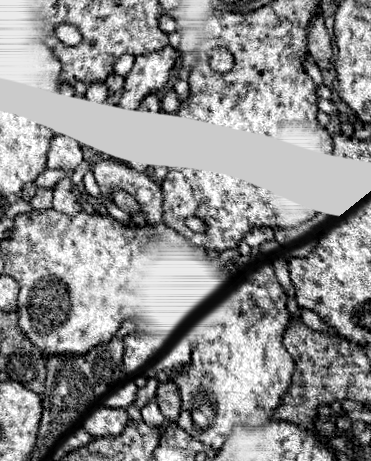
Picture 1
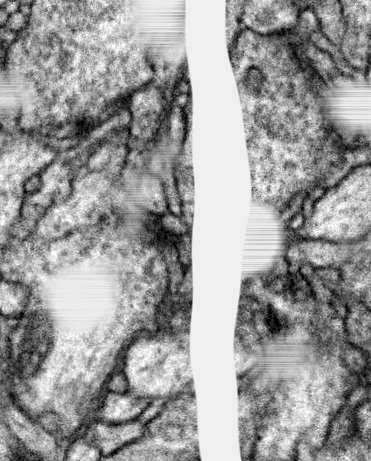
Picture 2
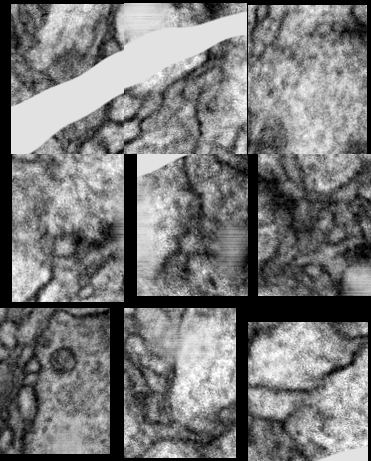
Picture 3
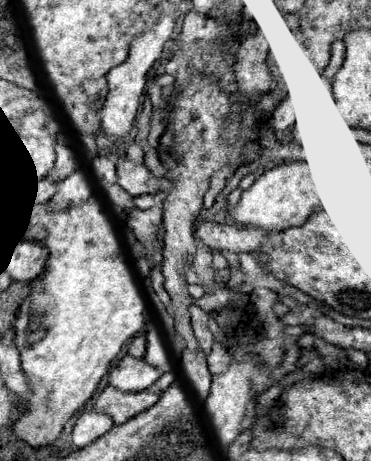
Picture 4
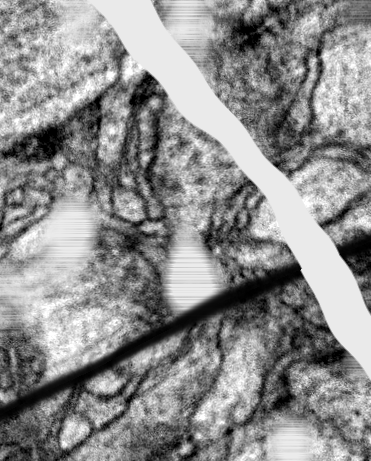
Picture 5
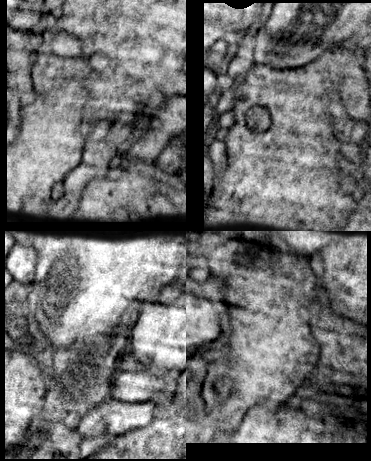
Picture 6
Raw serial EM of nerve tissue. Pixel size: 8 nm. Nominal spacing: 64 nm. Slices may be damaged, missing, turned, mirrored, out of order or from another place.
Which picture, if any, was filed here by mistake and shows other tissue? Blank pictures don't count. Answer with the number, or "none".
none

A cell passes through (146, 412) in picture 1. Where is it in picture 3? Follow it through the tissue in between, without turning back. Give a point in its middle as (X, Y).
(176, 91)

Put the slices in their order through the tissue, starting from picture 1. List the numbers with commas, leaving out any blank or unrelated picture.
1, 6, 3, 2, 5, 4

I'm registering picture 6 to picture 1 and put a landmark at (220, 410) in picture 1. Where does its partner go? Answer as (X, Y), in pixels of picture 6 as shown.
(244, 382)

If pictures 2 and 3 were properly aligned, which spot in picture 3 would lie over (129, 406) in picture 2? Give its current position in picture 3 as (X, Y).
(124, 107)

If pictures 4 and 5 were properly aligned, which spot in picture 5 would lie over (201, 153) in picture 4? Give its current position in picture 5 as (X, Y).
(197, 178)

